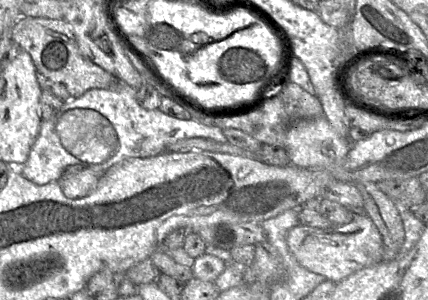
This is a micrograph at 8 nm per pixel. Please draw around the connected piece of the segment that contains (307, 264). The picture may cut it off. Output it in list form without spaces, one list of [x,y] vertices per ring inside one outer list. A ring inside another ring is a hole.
[[[365,204],[363,207],[364,213],[356,214],[354,220],[349,224],[330,228],[316,228],[299,223],[291,228],[287,234],[287,244],[298,263],[309,271],[321,274],[326,279],[338,283],[358,270],[381,262],[383,251],[382,236],[380,236],[379,230],[372,219],[365,212]]]

